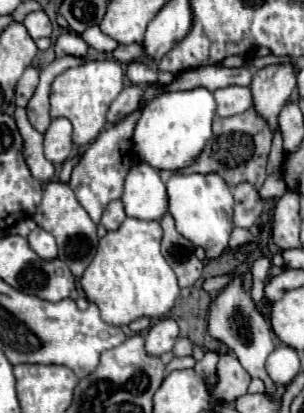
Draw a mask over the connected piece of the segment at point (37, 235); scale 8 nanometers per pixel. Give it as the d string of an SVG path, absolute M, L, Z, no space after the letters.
M36 227L28 235L28 243L36 251L38 257L42 257L42 259L54 259L56 257L56 239L50 233L46 233L42 227Z

